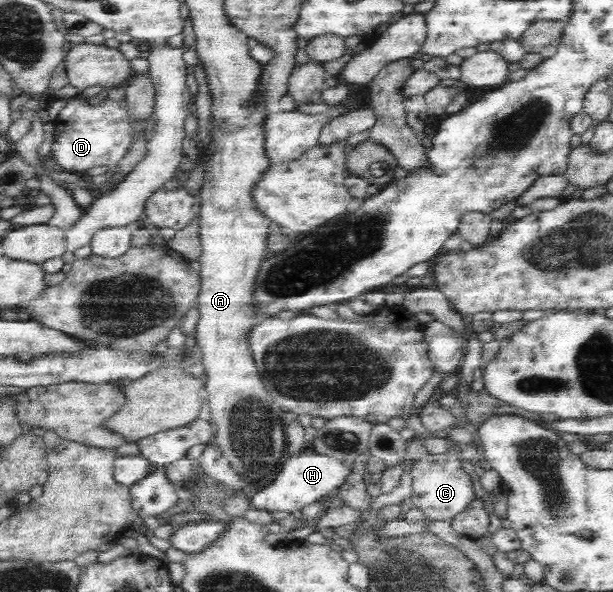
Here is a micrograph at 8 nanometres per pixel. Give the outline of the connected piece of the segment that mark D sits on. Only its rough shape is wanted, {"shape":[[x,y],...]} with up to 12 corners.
{"shape":[[66,98],[49,158],[65,172],[118,166],[155,134],[126,98]]}

